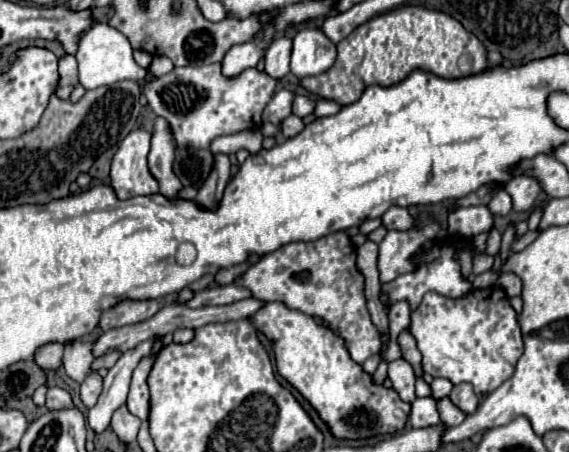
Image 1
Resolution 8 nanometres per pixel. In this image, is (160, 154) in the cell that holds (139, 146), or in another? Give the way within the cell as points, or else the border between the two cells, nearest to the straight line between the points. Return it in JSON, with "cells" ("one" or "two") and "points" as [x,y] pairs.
{"cells":"two","points":[[150,129],[151,144],[149,154],[147,155],[147,165],[149,168],[149,173],[151,173],[151,175],[158,181],[159,192]]}

